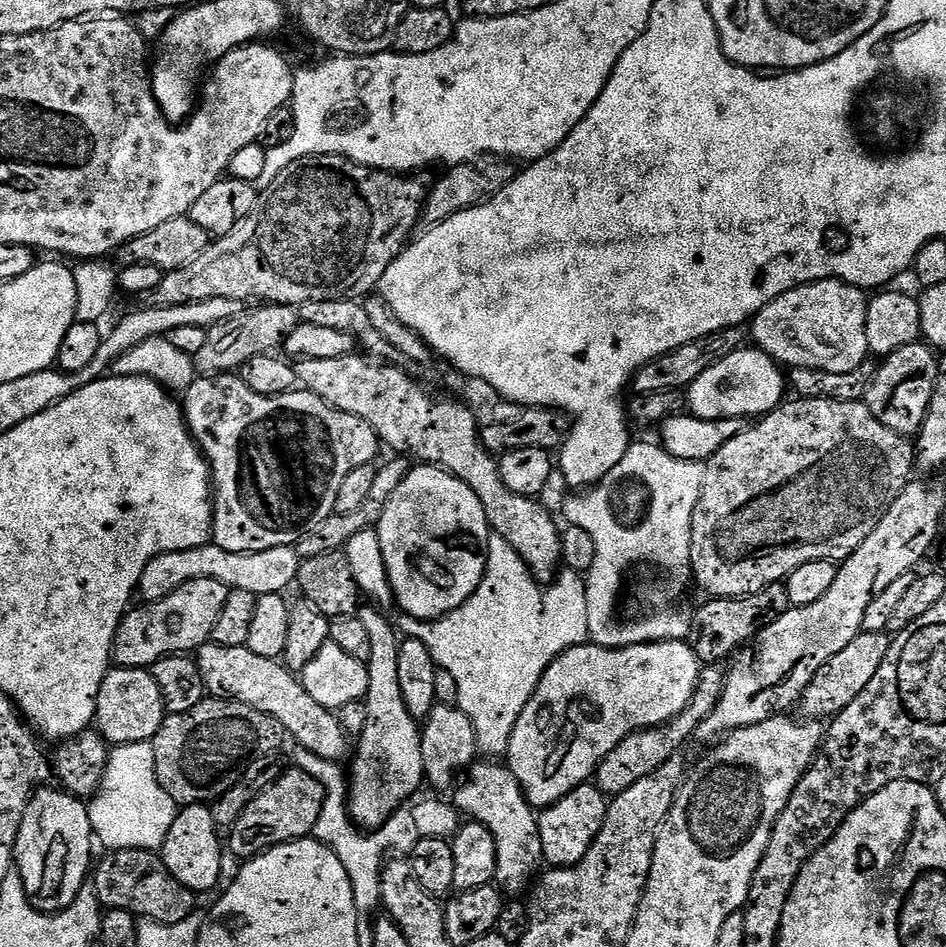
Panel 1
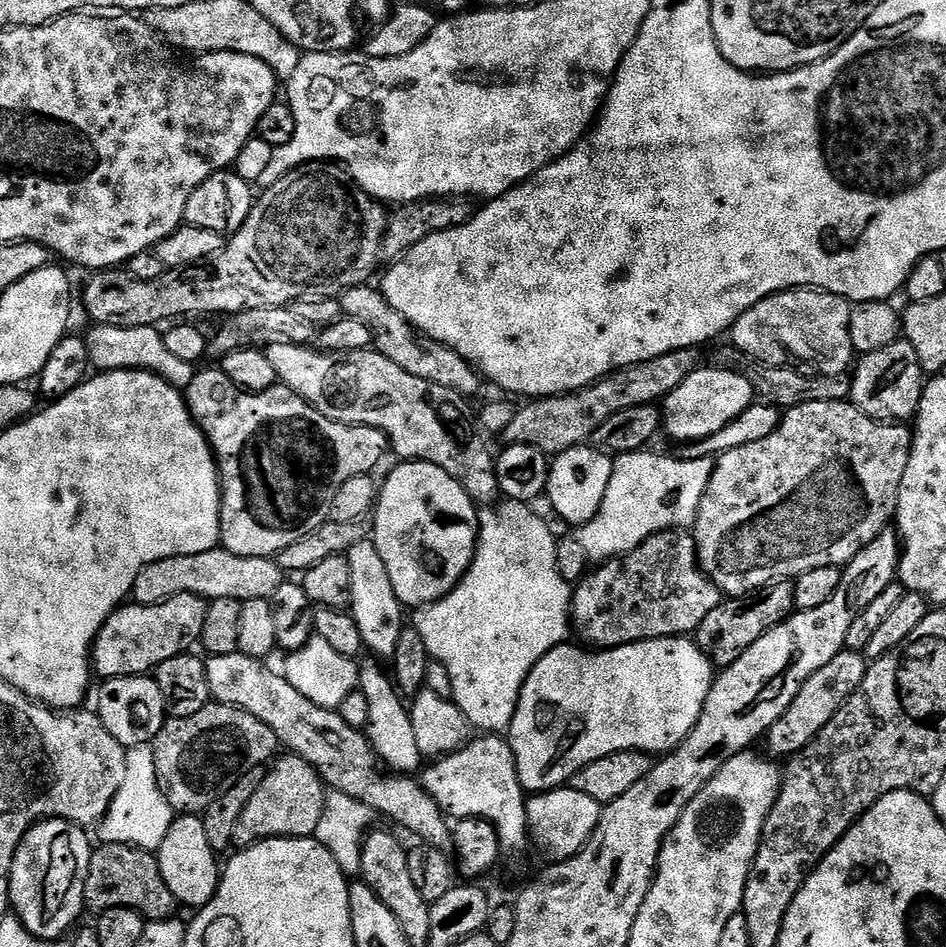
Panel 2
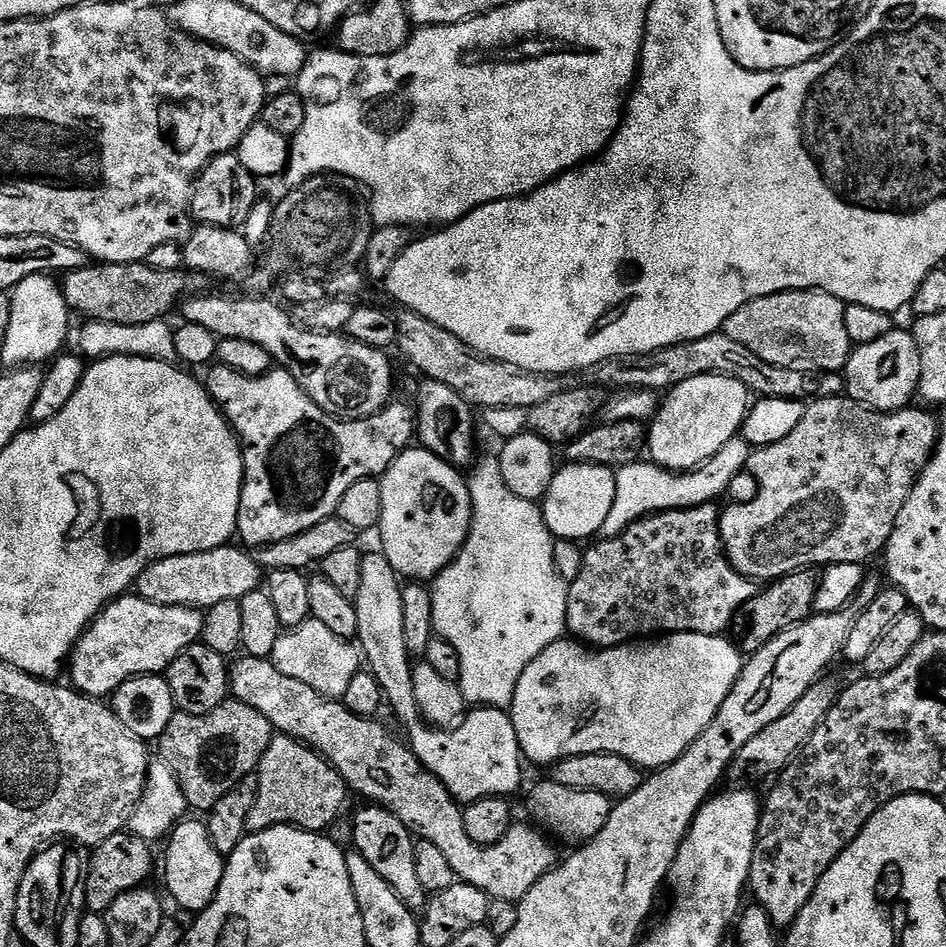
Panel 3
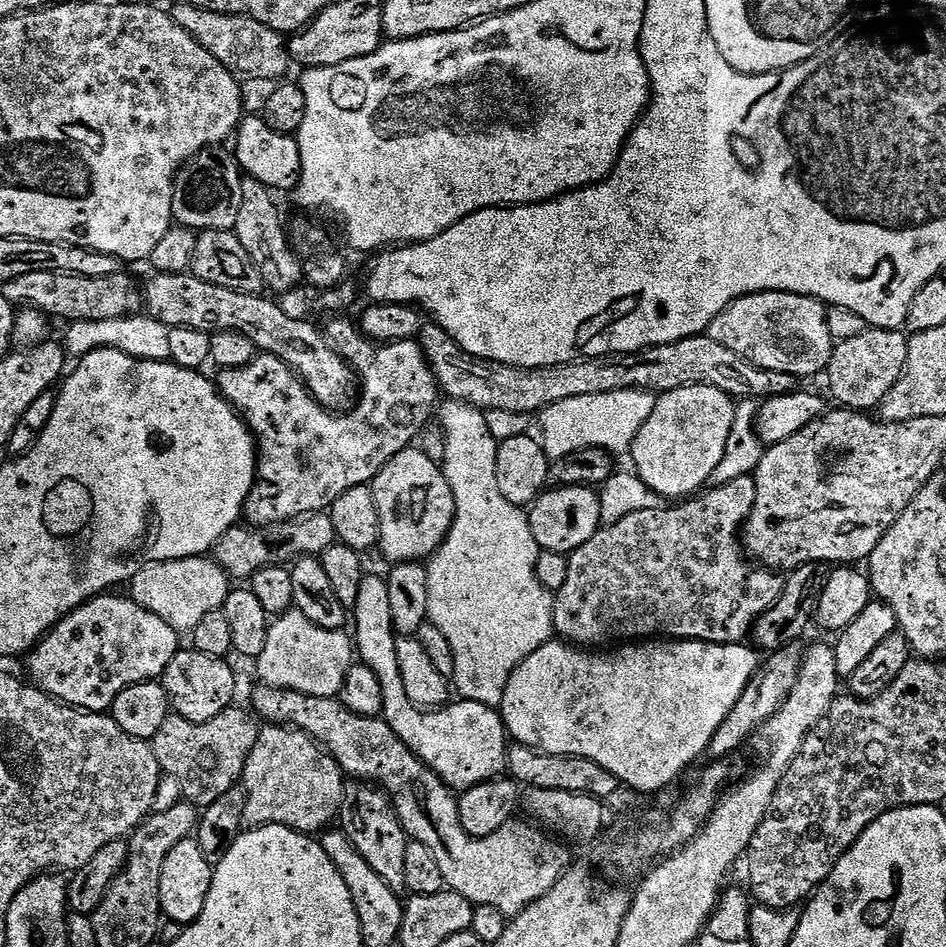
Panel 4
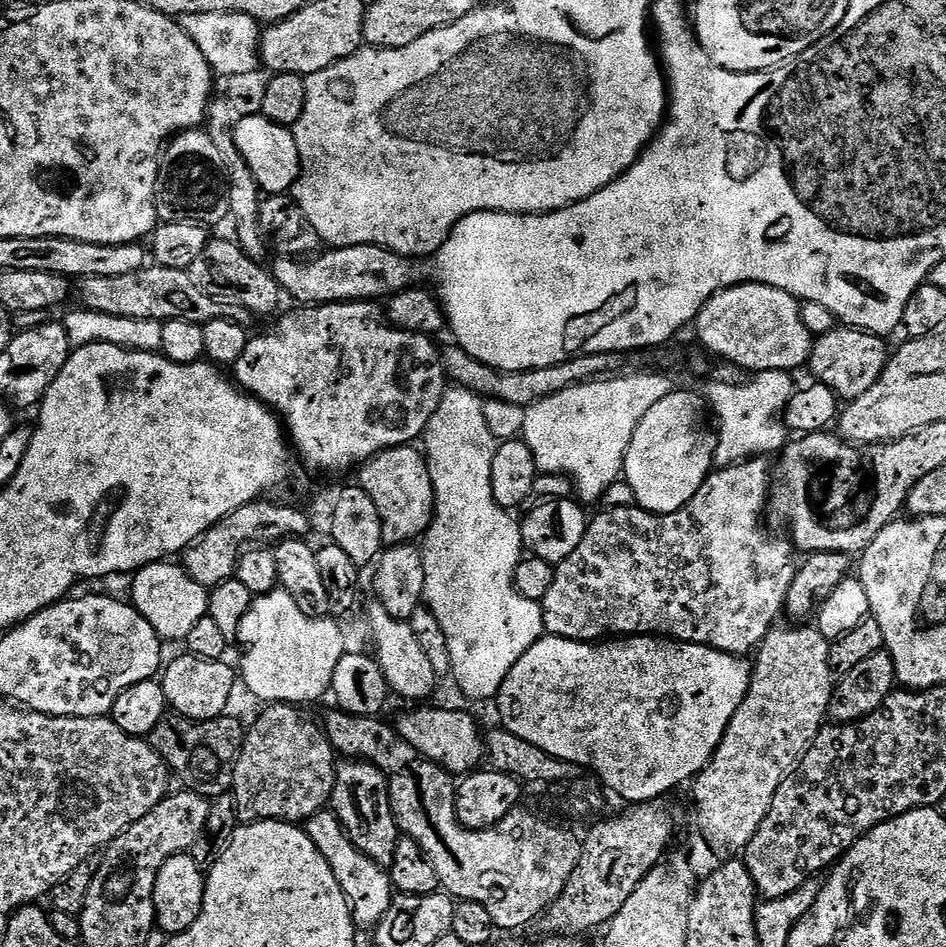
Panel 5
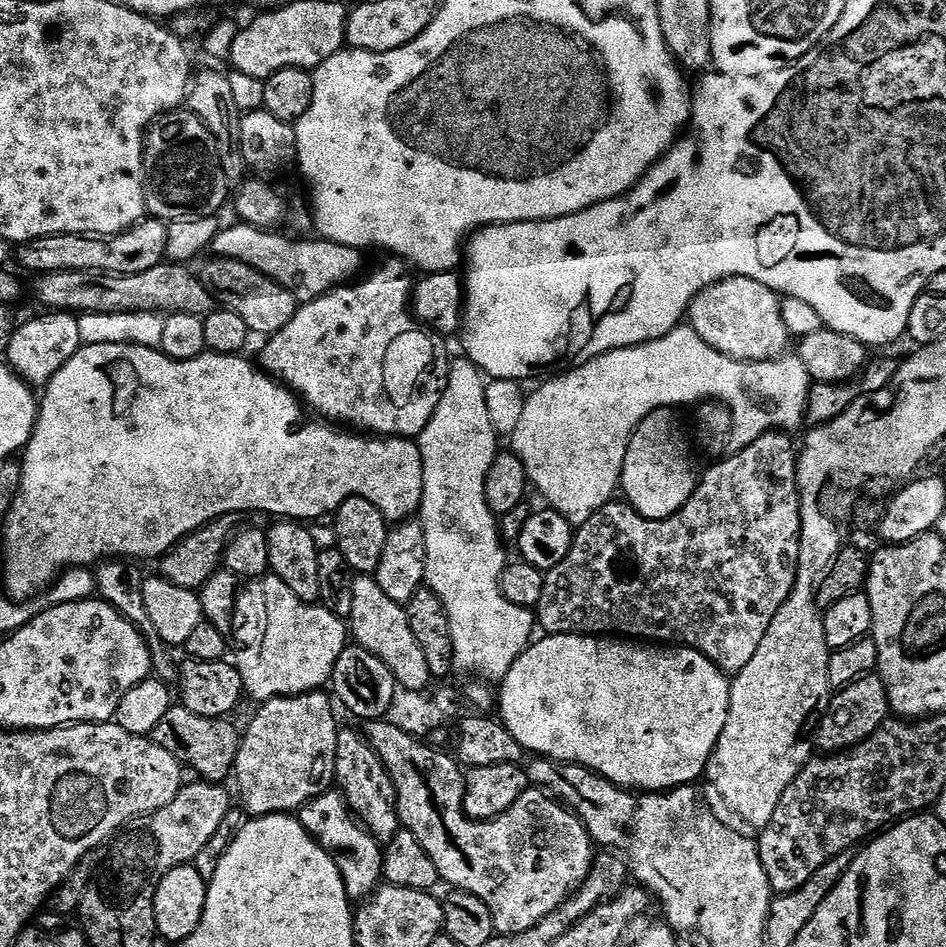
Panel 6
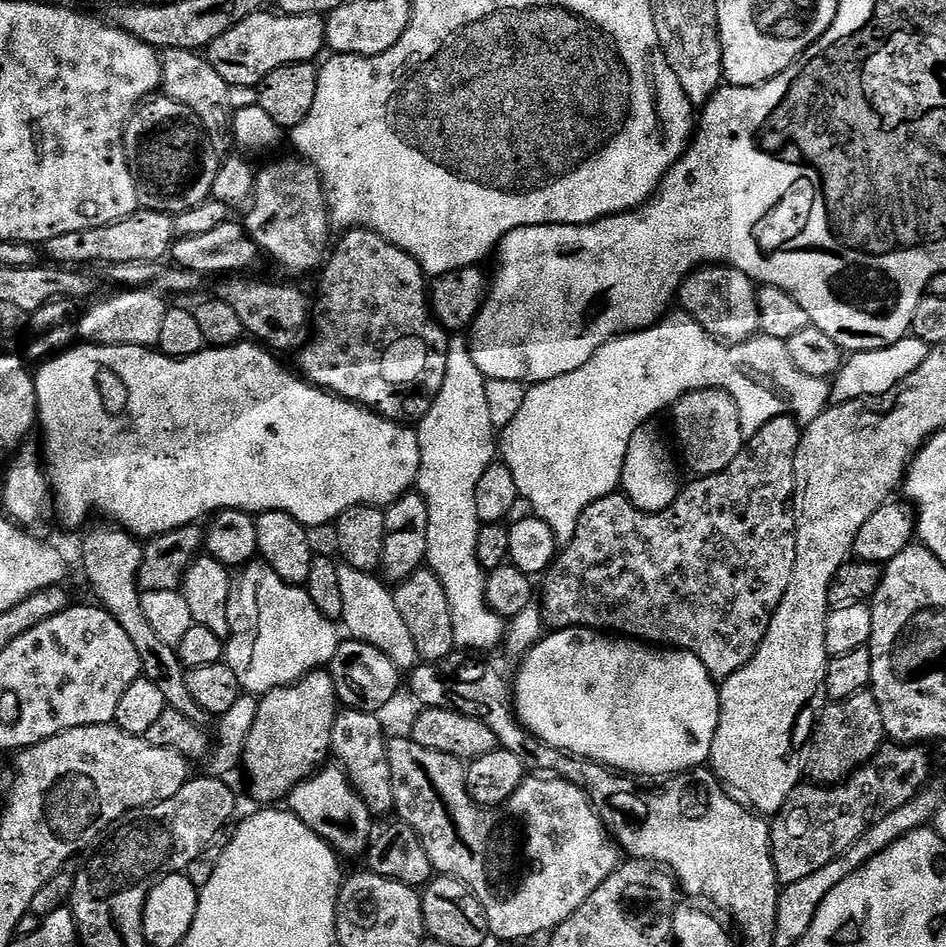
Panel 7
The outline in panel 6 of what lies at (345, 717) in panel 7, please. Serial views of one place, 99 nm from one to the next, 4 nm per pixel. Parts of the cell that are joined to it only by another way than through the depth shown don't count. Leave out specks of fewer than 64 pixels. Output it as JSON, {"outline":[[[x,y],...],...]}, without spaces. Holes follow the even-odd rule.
{"outline":[[[346,726],[340,728],[336,746],[335,787],[344,796],[352,815],[362,827],[380,841],[381,845],[390,842],[396,832],[401,831],[400,815],[396,809],[396,787],[376,751],[359,731]]]}

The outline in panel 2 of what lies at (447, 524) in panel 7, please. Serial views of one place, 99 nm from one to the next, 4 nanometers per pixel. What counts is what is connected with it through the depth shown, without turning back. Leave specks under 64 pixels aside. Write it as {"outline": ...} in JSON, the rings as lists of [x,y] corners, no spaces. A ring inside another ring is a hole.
{"outline":[[[504,502],[499,506],[484,506],[479,509],[480,517],[480,538],[476,542],[476,557],[472,559],[472,566],[468,573],[460,579],[460,584],[451,592],[446,594],[441,600],[435,600],[433,604],[422,604],[415,609],[412,618],[410,616],[411,627],[422,634],[422,642],[426,642],[428,655],[433,661],[439,662],[449,671],[452,679],[453,694],[451,699],[462,710],[462,714],[467,718],[469,725],[473,729],[481,728],[479,731],[484,734],[504,734],[507,733],[512,719],[516,713],[516,707],[520,701],[520,691],[522,690],[530,670],[534,670],[536,663],[542,659],[550,650],[554,650],[559,644],[565,643],[569,639],[570,632],[570,609],[574,604],[574,588],[565,577],[560,574],[558,558],[556,557],[557,533],[552,533],[552,528],[536,512],[531,512],[529,505],[524,502]]]}

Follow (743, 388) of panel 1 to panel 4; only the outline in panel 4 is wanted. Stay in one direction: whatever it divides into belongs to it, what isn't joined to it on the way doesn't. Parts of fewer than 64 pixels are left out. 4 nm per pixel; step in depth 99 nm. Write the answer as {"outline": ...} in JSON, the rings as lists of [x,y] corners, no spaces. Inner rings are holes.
{"outline":[[[695,384],[670,390],[657,399],[630,449],[632,468],[650,491],[663,498],[688,498],[711,481],[718,462],[730,451],[736,404],[728,394],[722,388]]]}

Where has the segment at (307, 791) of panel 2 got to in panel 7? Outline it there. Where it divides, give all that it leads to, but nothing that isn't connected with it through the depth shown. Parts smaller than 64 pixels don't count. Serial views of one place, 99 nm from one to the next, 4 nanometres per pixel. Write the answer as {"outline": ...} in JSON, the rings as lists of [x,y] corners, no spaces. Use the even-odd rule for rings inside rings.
{"outline":[[[317,670],[287,688],[276,688],[259,697],[257,718],[246,738],[242,761],[248,771],[248,788],[260,806],[276,806],[304,780],[310,779],[329,759],[330,730],[338,711],[331,671]]]}

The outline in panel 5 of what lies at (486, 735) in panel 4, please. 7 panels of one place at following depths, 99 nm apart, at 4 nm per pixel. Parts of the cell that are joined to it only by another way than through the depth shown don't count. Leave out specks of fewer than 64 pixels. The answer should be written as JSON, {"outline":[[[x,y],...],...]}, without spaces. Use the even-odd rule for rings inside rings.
{"outline":[[[418,706],[402,715],[394,727],[400,737],[414,746],[416,752],[425,759],[434,761],[441,768],[447,769],[454,776],[464,776],[477,769],[480,760],[486,754],[486,744],[483,733],[478,728],[479,723],[469,711],[450,711],[435,706]]]}

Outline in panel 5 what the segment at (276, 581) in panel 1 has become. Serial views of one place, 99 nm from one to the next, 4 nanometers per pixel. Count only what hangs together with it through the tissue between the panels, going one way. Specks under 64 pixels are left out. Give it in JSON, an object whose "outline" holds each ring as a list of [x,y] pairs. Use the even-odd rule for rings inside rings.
{"outline":[[[161,562],[148,564],[131,577],[132,596],[130,603],[137,608],[154,626],[154,630],[160,636],[161,641],[168,640],[187,641],[190,630],[194,630],[194,622],[202,622],[202,618],[208,615],[209,589],[203,587],[190,578],[188,571],[176,562]]]}

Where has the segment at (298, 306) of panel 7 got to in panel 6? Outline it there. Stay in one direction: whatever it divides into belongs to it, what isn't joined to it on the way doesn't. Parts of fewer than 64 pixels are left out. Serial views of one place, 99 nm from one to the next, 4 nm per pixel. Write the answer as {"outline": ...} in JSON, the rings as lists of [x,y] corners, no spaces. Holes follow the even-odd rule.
{"outline":[[[205,259],[205,264],[198,268],[202,286],[206,286],[206,290],[219,307],[228,308],[238,314],[238,318],[246,322],[249,333],[261,332],[261,337],[267,338],[282,330],[282,326],[286,326],[286,322],[294,318],[298,302],[290,294],[290,290],[283,288],[278,281],[271,280],[266,274],[237,260],[211,259]]]}

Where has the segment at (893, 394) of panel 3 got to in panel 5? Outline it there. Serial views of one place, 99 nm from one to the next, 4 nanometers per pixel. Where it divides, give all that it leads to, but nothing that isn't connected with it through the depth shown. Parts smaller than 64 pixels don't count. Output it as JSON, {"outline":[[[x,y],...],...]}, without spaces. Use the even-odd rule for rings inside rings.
{"outline":[[[837,326],[824,336],[817,336],[812,347],[810,369],[817,381],[829,387],[837,398],[844,402],[856,400],[866,390],[878,383],[890,359],[885,337],[858,328]]]}

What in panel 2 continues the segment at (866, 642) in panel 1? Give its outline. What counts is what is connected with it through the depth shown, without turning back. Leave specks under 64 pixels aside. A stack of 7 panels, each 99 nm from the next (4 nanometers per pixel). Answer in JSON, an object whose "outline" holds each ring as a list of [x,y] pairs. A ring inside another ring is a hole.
{"outline":[[[841,650],[834,658],[830,658],[830,662],[826,662],[826,666],[822,666],[822,670],[810,674],[802,690],[798,690],[794,702],[790,702],[786,714],[782,714],[782,718],[778,718],[778,722],[774,722],[772,729],[766,733],[769,748],[767,751],[776,758],[791,758],[797,752],[804,751],[804,747],[827,726],[830,718],[837,716],[845,702],[855,696],[869,667],[869,661],[863,651]]]}

